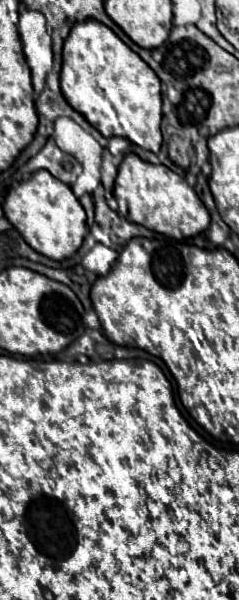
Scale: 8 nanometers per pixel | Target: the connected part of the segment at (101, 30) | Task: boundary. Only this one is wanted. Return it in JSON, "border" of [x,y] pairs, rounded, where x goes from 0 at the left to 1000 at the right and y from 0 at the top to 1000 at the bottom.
{"border":[[[372,32],[364,38],[322,38],[297,48],[297,58],[272,65],[264,78],[264,115],[255,115],[255,152],[280,172],[331,185],[431,228],[519,228],[556,240],[665,255],[674,228],[674,135],[649,118],[548,85],[456,45]]]}

